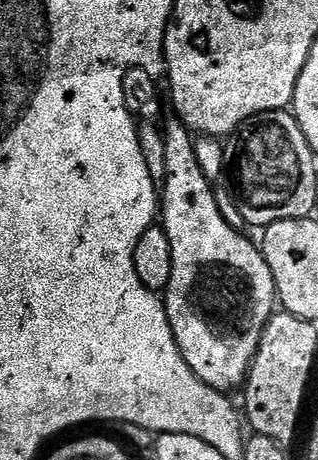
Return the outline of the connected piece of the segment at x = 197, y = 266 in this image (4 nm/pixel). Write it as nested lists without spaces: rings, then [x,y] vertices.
[[[169,116],[162,122],[165,140],[166,176],[162,185],[162,225],[170,240],[170,284],[162,292],[166,316],[174,340],[186,364],[210,388],[221,392],[239,391],[243,387],[262,332],[278,306],[274,276],[266,264],[263,249],[247,238],[247,233],[226,224],[218,212],[213,183],[203,175],[195,159],[193,131],[179,118]]]

